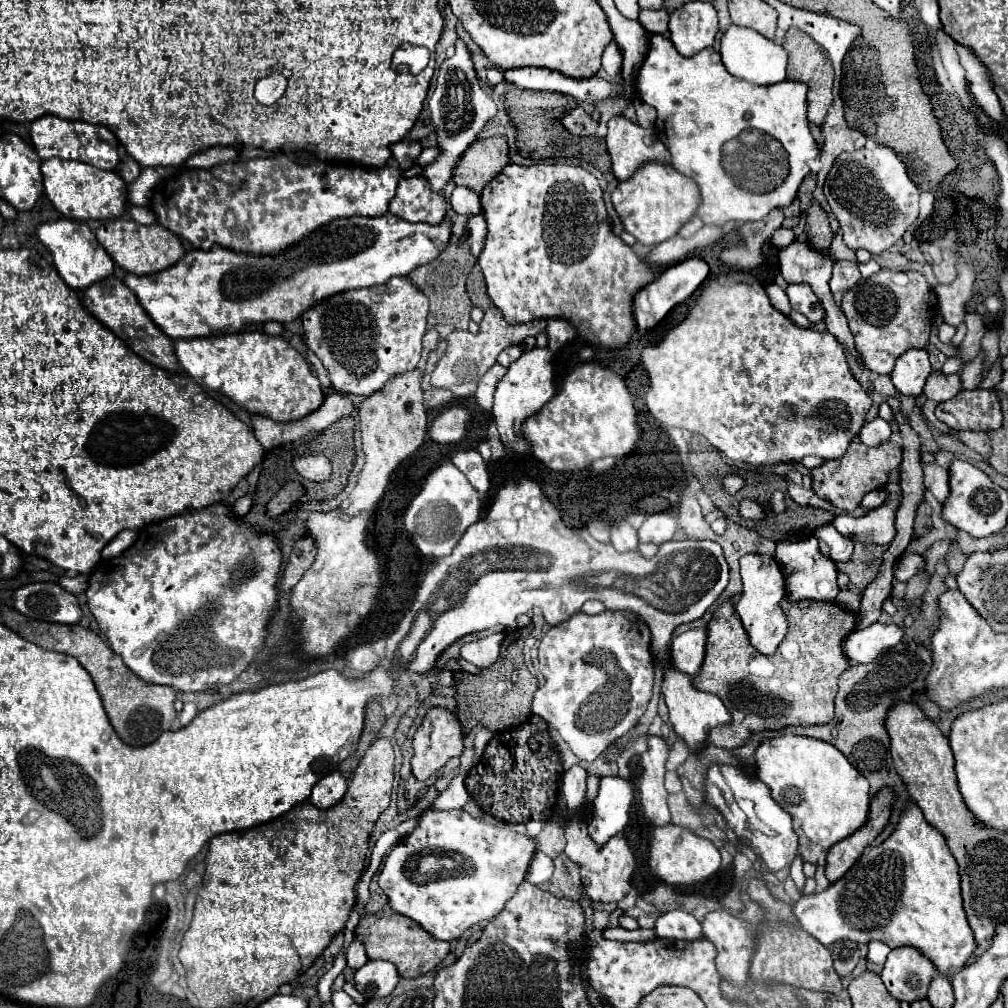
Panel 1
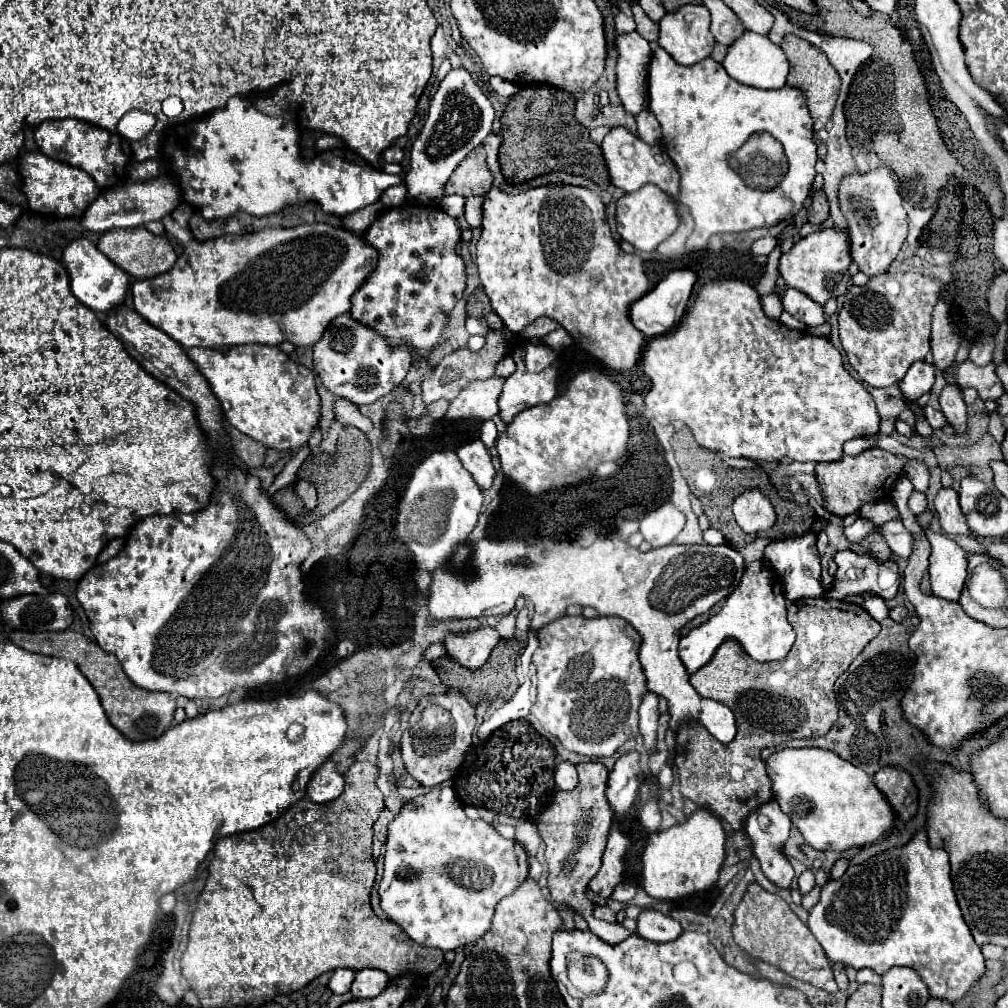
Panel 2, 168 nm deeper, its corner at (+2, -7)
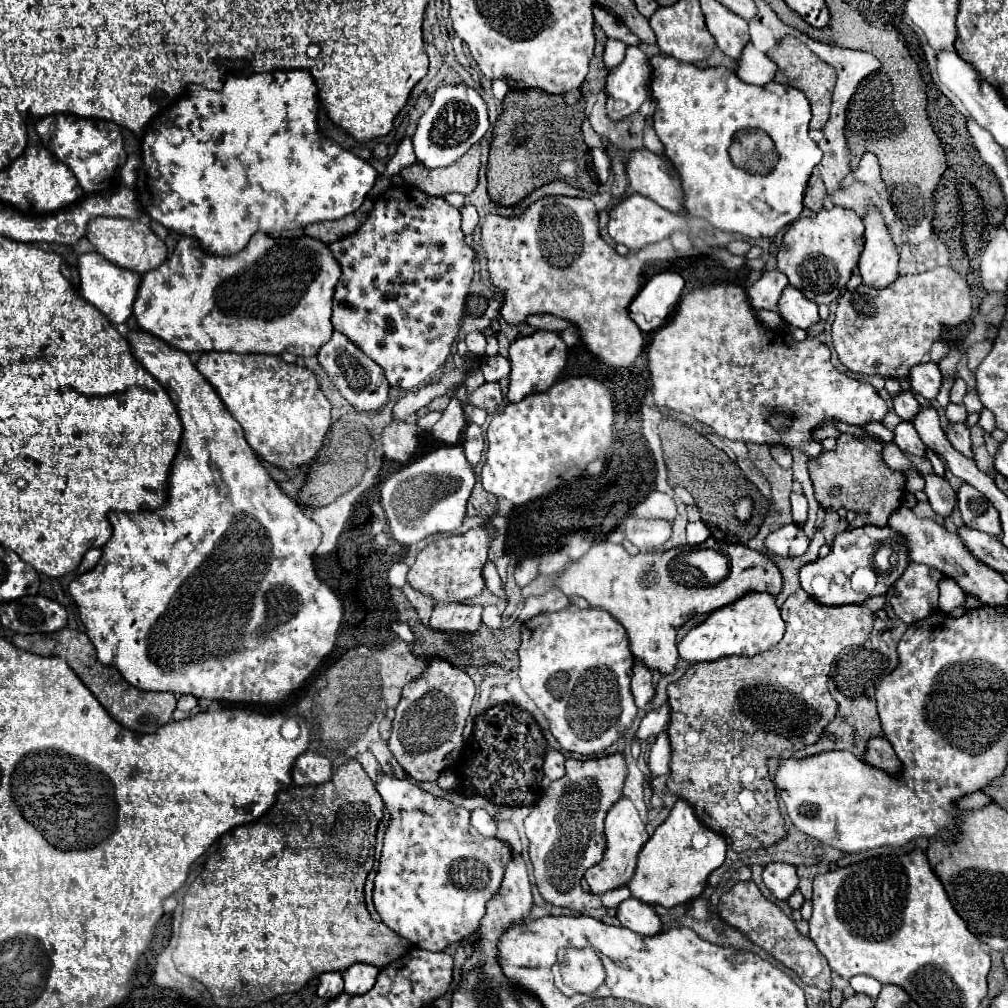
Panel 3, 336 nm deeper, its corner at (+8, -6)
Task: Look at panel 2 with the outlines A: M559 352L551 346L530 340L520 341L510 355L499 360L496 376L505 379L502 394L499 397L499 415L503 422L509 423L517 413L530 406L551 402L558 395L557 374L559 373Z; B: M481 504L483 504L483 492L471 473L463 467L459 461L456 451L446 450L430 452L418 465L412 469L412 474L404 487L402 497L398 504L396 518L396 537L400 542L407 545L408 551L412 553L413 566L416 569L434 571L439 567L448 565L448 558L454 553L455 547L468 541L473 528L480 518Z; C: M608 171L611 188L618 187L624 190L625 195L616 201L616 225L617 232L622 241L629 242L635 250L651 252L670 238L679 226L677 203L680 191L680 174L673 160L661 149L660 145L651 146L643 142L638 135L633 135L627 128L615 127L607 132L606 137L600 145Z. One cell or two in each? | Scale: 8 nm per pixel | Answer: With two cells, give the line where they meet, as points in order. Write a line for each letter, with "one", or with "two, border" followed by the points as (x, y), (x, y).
A: two, border (509, 355), (512, 357), (515, 368), (506, 379)
B: one
C: two, border (626, 193), (650, 183), (656, 185), (675, 201)

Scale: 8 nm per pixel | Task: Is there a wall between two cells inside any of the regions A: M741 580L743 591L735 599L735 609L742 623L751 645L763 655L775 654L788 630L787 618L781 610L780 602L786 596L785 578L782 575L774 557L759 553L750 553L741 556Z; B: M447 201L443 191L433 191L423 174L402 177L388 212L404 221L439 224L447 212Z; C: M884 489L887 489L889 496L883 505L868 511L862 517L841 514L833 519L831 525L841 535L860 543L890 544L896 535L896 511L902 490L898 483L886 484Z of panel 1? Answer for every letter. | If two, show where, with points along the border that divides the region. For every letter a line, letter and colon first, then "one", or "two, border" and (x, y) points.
A: one
B: one
C: one

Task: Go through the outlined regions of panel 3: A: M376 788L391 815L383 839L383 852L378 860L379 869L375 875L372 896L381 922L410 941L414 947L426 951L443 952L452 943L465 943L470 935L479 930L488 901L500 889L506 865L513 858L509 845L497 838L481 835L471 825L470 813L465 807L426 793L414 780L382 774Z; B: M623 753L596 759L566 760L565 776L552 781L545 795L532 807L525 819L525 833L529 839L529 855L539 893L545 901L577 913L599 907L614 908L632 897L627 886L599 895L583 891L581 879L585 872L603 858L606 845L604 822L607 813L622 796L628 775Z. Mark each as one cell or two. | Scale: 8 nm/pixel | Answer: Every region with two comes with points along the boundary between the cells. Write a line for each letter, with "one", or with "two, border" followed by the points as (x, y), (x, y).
A: one
B: one

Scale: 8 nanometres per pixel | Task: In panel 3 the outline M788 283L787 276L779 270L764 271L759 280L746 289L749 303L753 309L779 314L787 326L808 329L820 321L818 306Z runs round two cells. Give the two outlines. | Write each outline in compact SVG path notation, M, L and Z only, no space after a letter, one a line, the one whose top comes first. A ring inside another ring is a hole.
M779 270L764 271L759 280L746 289L749 303L753 309L769 310L778 314L778 301L788 283L787 276Z
M791 285L783 289L778 301L778 310L787 326L808 329L820 321L817 304Z

